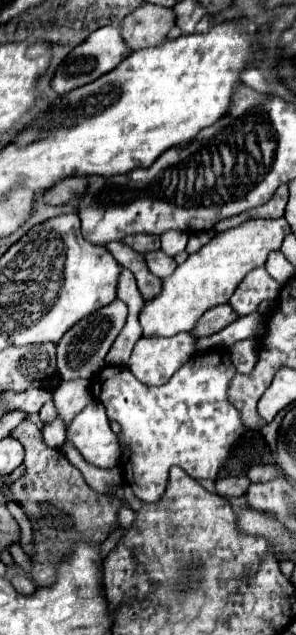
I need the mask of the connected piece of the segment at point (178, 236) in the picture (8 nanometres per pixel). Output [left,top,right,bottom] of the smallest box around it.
[160,231,188,257]

